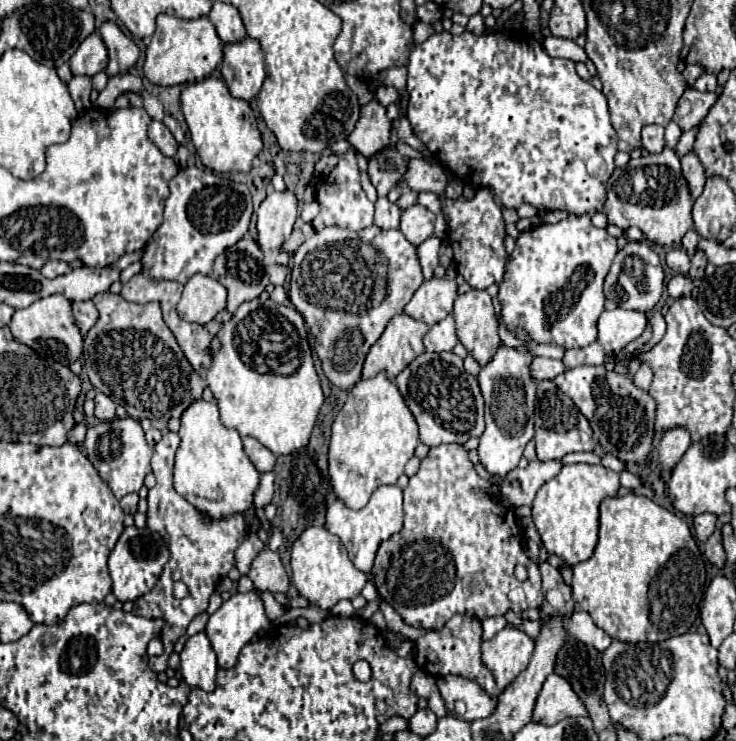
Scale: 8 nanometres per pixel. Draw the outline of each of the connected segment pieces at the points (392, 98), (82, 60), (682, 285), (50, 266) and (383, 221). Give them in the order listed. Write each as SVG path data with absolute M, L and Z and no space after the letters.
M380 86L375 92L375 98L382 106L387 107L396 102L398 94L398 90L393 86Z
M93 32L89 38L81 42L77 52L71 56L69 66L73 76L95 76L107 68L109 54L105 50L105 44L97 32Z
M677 274L669 280L667 284L667 292L671 298L681 298L681 296L691 296L691 292L695 290L695 284L689 276L683 276L683 274Z
M49 260L49 262L41 268L41 274L43 274L45 278L57 278L57 276L61 276L61 274L69 274L69 272L71 272L69 264L59 262L59 260Z
M379 198L375 202L375 226L383 228L383 230L399 228L399 216L401 216L399 206L389 202L387 198Z

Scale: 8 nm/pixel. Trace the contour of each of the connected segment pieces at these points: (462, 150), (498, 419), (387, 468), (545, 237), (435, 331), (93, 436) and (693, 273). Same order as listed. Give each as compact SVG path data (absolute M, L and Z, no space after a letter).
M501 30L495 34L473 34L473 32L463 32L461 36L453 36L449 32L433 34L429 40L419 44L407 66L407 92L409 92L409 110L407 118L411 122L413 134L433 152L433 158L443 164L445 170L453 172L457 180L461 180L467 186L473 188L489 188L493 190L493 198L499 208L519 208L521 204L531 204L539 210L539 214L545 212L557 212L557 210L567 210L567 214L583 216L589 214L593 216L595 212L605 210L607 202L607 180L611 178L615 166L613 158L617 154L617 134L609 122L609 108L607 108L607 98L603 92L595 90L589 82L579 78L575 72L575 62L567 58L551 58L539 40L535 40L527 30Z
M501 342L497 354L493 356L493 360L481 368L477 380L479 380L479 386L481 386L481 392L483 392L483 398L485 398L485 432L481 434L479 438L479 458L481 458L481 464L487 468L489 474L493 476L507 476L511 470L517 468L521 456L523 456L523 450L525 450L525 444L533 438L533 412L535 412L535 394L537 394L537 378L531 376L531 362L533 362L535 354L533 352L519 352L517 348L509 348L507 344Z
M387 372L361 380L349 392L331 428L329 476L337 498L353 510L363 508L375 488L397 482L403 474L403 466L415 454L417 444L419 428L415 416L405 404L399 388L387 378Z
M567 216L557 224L541 224L521 232L515 250L509 258L505 278L499 286L499 302L503 320L509 330L523 328L539 344L557 344L565 350L583 348L597 340L597 320L603 312L603 282L617 254L617 238L607 230L595 228L591 218Z
M447 316L445 320L431 326L429 334L425 336L425 350L427 352L453 350L455 344L457 344L457 336L455 336L455 320L453 320L453 316Z
M115 418L109 422L101 422L97 426L91 426L85 436L85 452L99 476L111 486L117 500L131 492L139 492L143 486L145 476L151 472L151 454L153 450L145 442L143 428L133 418Z
M697 250L695 256L691 258L691 270L689 270L689 276L691 276L691 278L703 278L705 268L707 268L707 256L705 256L703 250Z

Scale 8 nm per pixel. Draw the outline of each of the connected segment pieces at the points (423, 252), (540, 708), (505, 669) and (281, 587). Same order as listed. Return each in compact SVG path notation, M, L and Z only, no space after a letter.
M429 238L429 240L425 240L421 246L417 246L417 256L419 256L421 268L423 268L425 280L429 280L429 278L433 276L433 270L435 270L437 264L439 264L439 260L437 260L439 244L441 244L439 238Z
M551 674L543 684L541 694L537 696L533 720L553 724L569 716L587 716L587 708L563 676Z
M505 628L481 644L483 662L493 670L499 690L505 690L527 668L533 644L533 638L519 628Z
M263 548L257 558L251 564L251 570L247 574L255 588L267 590L267 592L287 592L289 590L289 576L281 564L281 558L277 552Z

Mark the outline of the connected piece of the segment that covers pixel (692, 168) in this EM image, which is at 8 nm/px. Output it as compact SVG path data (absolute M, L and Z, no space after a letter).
M689 152L681 158L681 166L683 166L683 174L689 182L691 194L693 194L693 198L697 198L705 186L705 168L703 168L701 160L697 158L697 154L693 154L693 152Z

